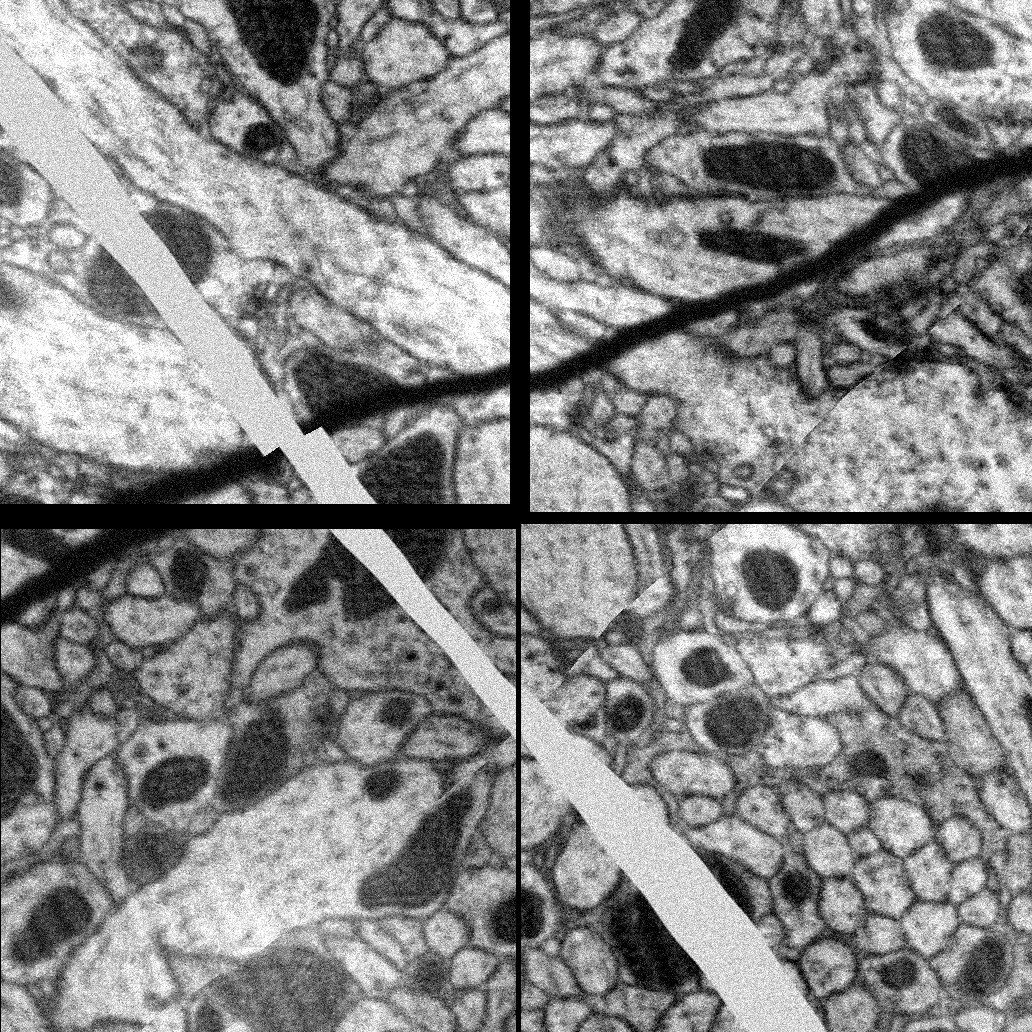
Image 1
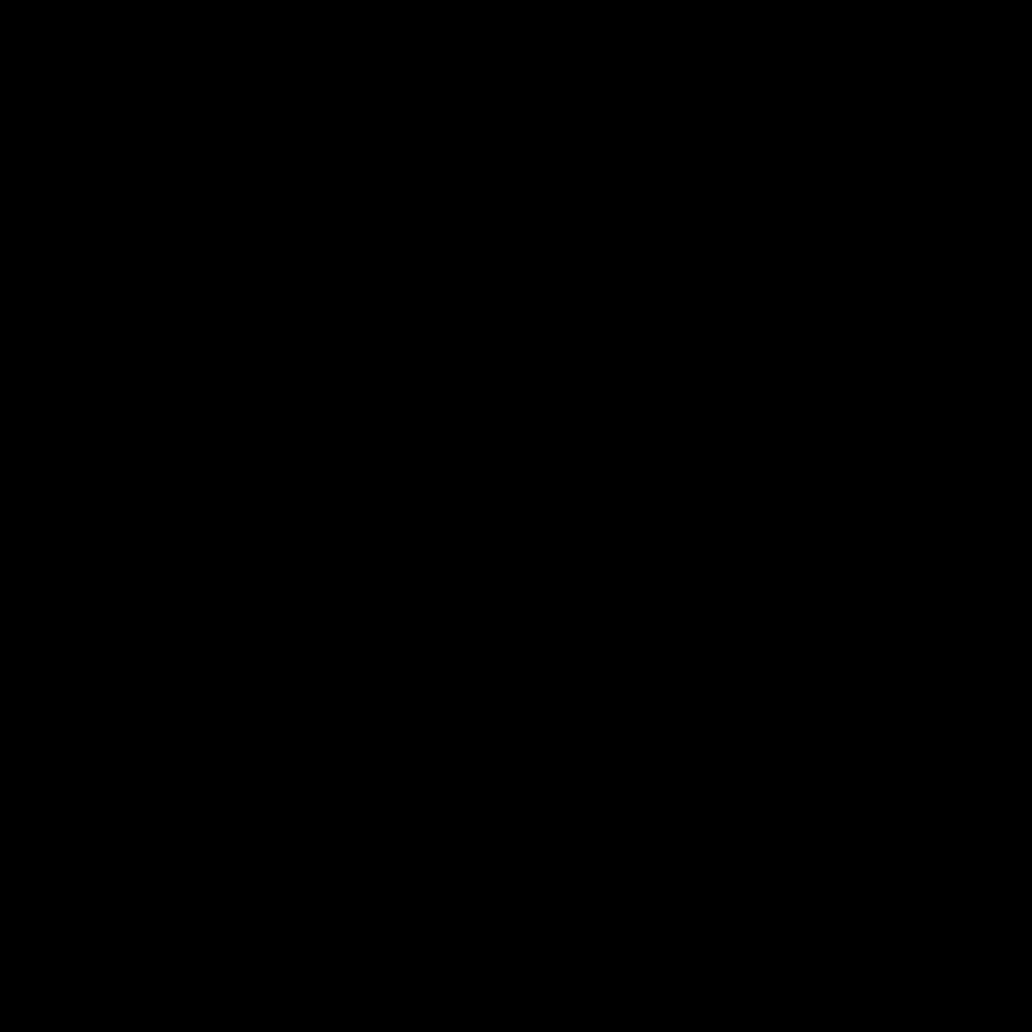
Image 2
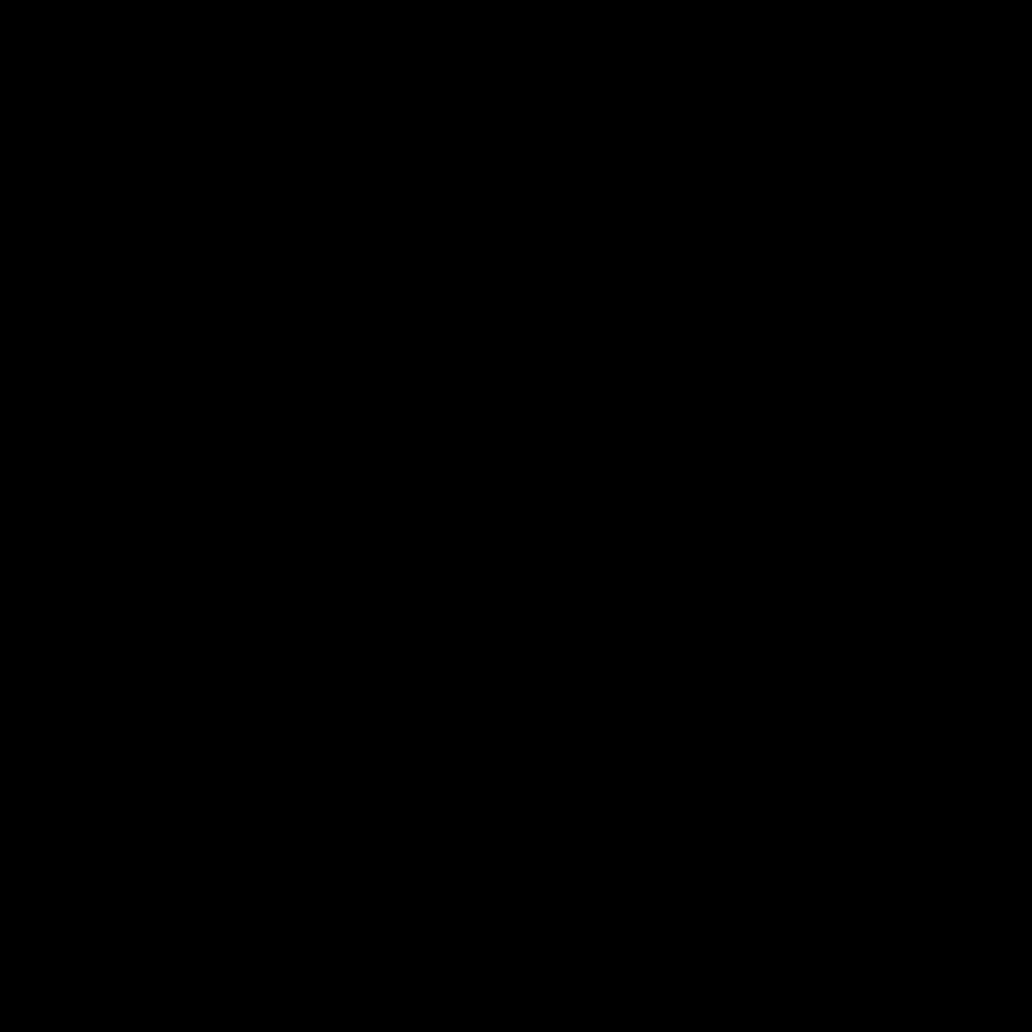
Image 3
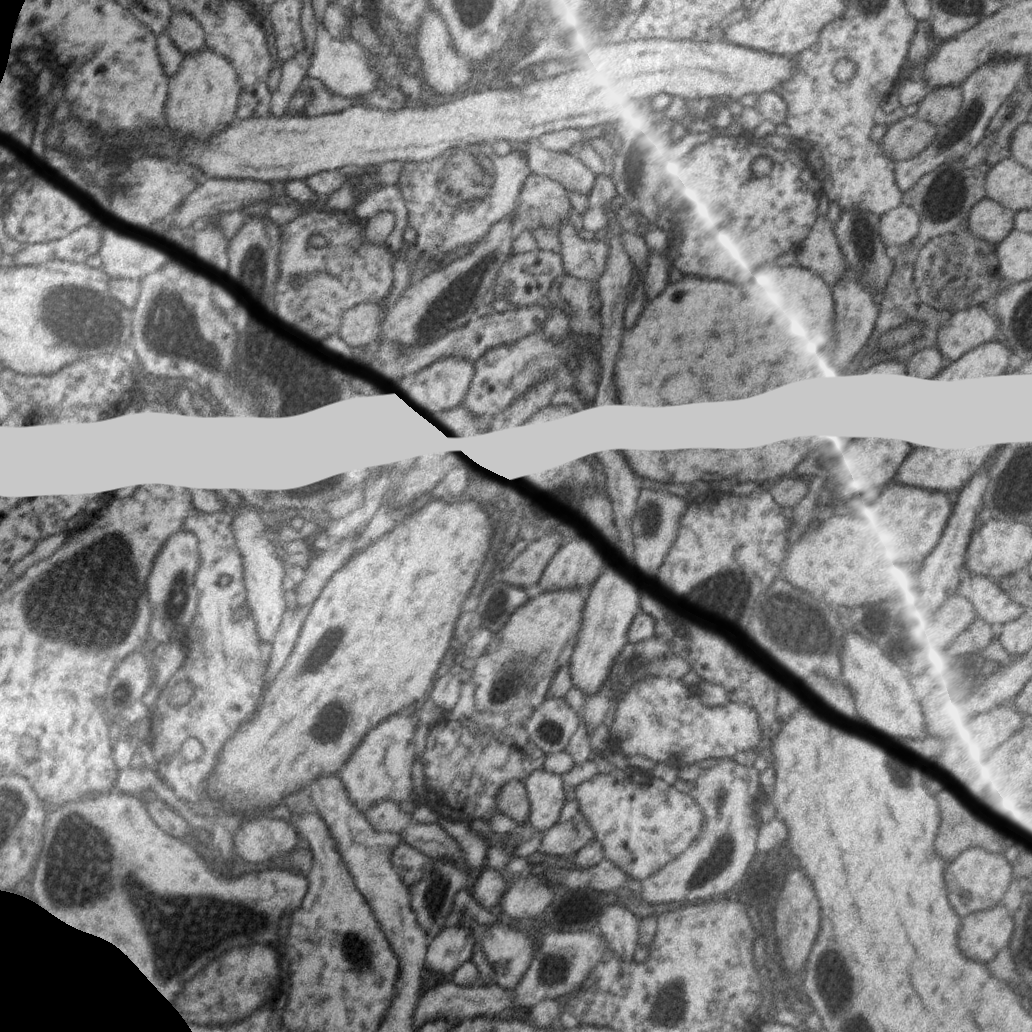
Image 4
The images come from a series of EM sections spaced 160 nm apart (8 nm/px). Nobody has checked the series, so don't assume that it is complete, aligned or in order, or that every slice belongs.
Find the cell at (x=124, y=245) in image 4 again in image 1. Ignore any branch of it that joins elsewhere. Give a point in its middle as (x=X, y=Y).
(x=406, y=51)

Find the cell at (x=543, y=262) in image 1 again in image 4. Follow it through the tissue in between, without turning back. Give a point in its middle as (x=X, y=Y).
(x=361, y=325)

